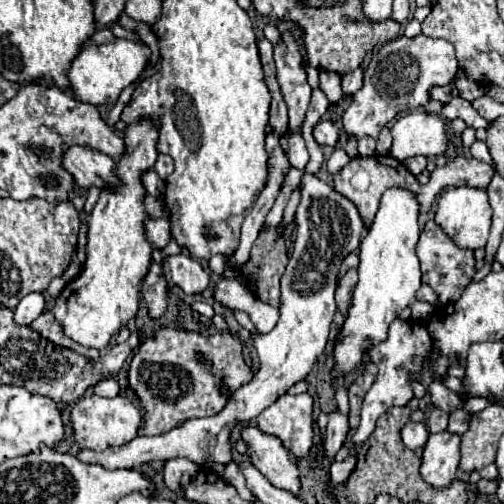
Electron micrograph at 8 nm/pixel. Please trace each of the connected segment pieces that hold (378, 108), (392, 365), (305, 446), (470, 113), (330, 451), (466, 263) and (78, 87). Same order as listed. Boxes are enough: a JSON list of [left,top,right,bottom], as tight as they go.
[[342,37,458,137],[352,319,432,449],[256,393,314,457],[440,97,488,129],[326,411,348,463],[416,221,476,305],[66,39,150,105]]

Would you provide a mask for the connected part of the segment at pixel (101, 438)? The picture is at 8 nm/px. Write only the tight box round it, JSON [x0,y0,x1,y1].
[72,395,142,451]

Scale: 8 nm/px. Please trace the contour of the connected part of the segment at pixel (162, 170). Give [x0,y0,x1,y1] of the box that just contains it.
[152,153,174,179]

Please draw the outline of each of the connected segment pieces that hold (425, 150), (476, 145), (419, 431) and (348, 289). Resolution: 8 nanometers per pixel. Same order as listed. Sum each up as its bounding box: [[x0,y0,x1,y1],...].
[[392,111,448,161],[470,139,492,165],[402,421,428,451],[336,269,358,315]]

